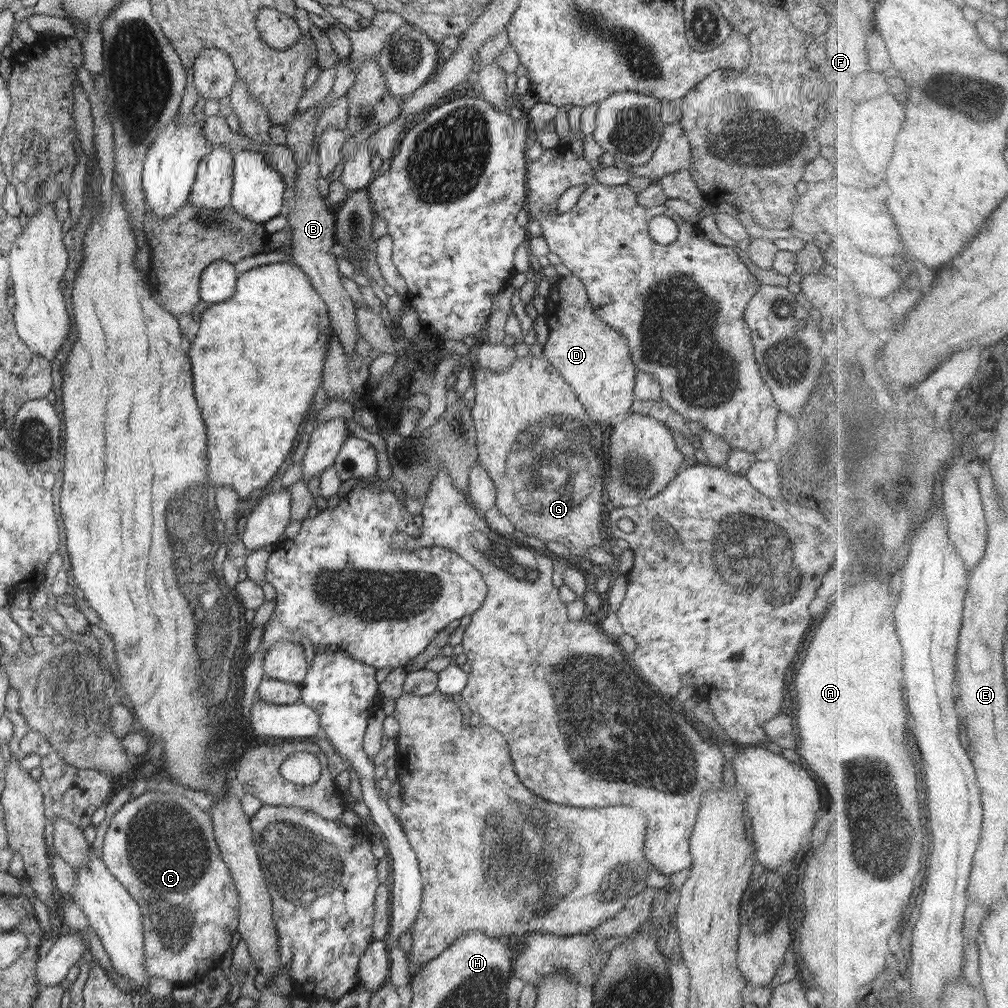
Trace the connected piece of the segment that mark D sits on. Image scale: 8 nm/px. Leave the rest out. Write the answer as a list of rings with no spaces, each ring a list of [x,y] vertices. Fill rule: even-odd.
[[[577,276],[560,277],[547,296],[546,306],[543,317],[548,324],[549,337],[544,343],[542,355],[570,384],[588,416],[596,422],[606,422],[615,416],[628,414],[636,398],[635,378],[638,371],[629,353],[628,339],[594,312],[584,283]]]

